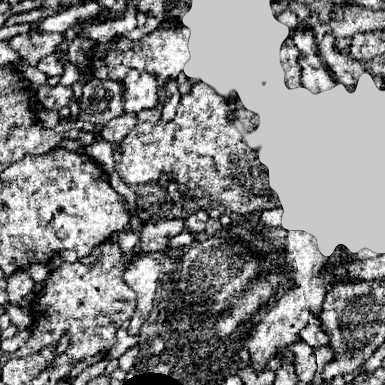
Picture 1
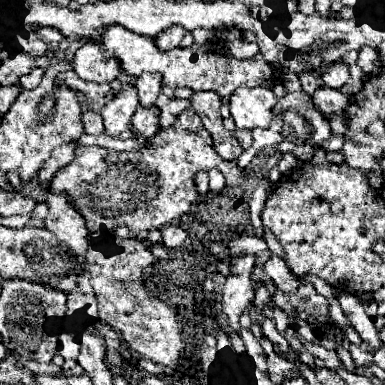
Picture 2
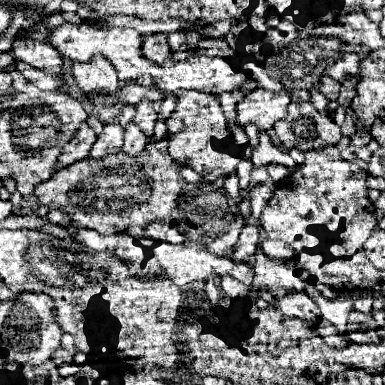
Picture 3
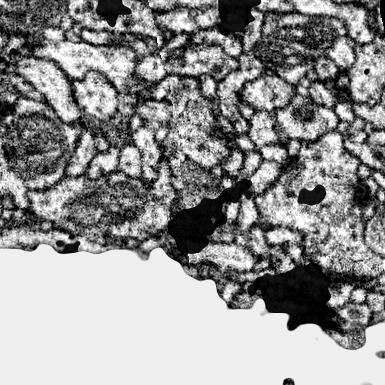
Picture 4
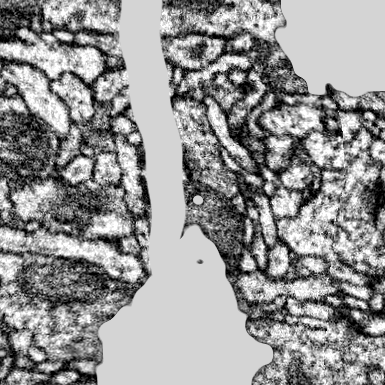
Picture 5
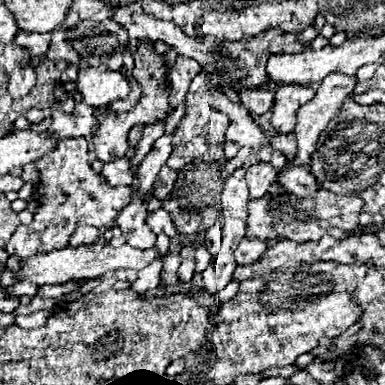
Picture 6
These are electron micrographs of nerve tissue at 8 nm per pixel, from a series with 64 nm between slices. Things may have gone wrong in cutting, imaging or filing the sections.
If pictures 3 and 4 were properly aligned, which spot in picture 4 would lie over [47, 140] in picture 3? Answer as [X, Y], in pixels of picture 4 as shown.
[49, 155]

